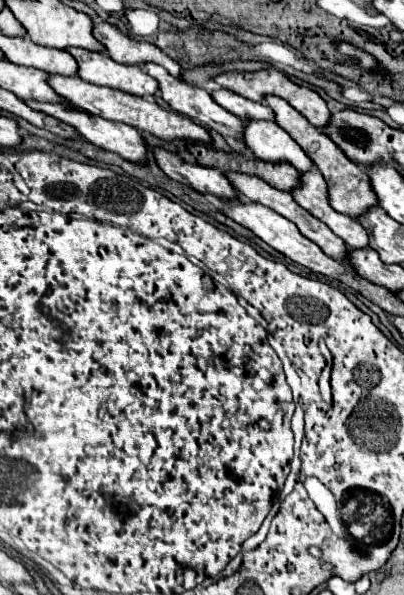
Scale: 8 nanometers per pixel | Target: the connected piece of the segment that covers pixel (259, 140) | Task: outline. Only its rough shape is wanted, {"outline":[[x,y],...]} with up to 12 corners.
{"outline":[[245,121],[243,143],[259,159],[301,173],[311,159],[273,121]]}

